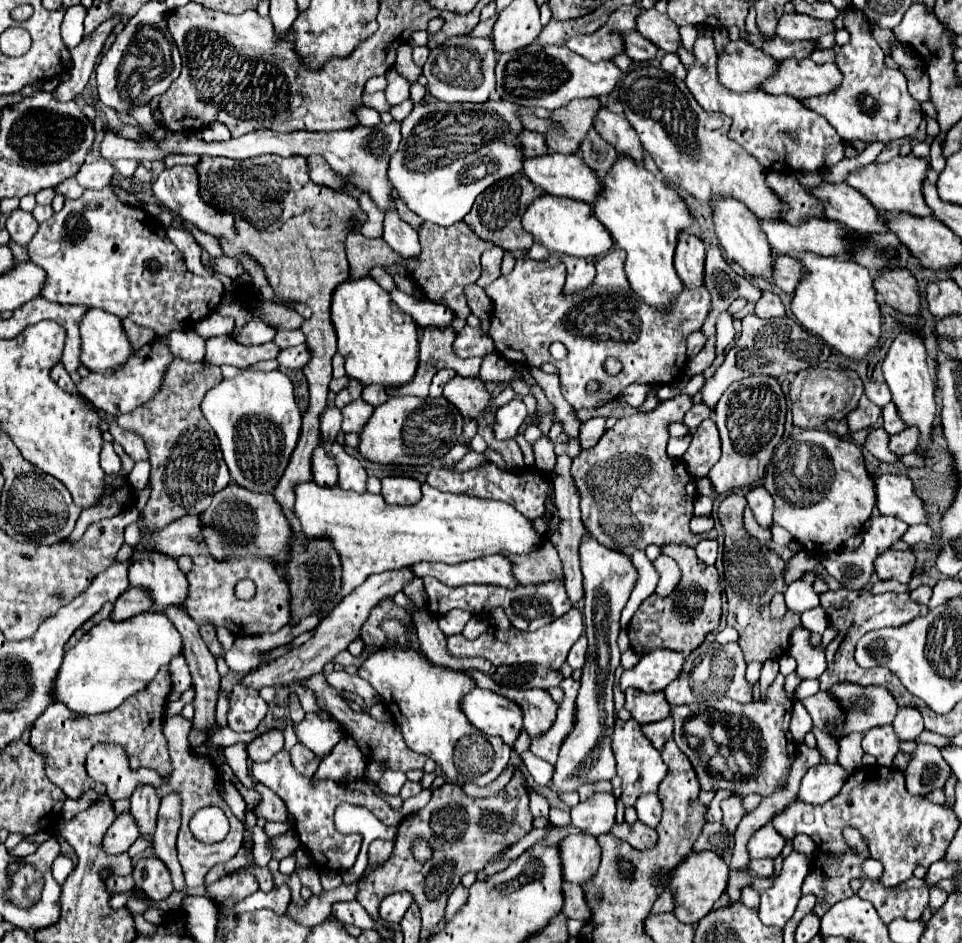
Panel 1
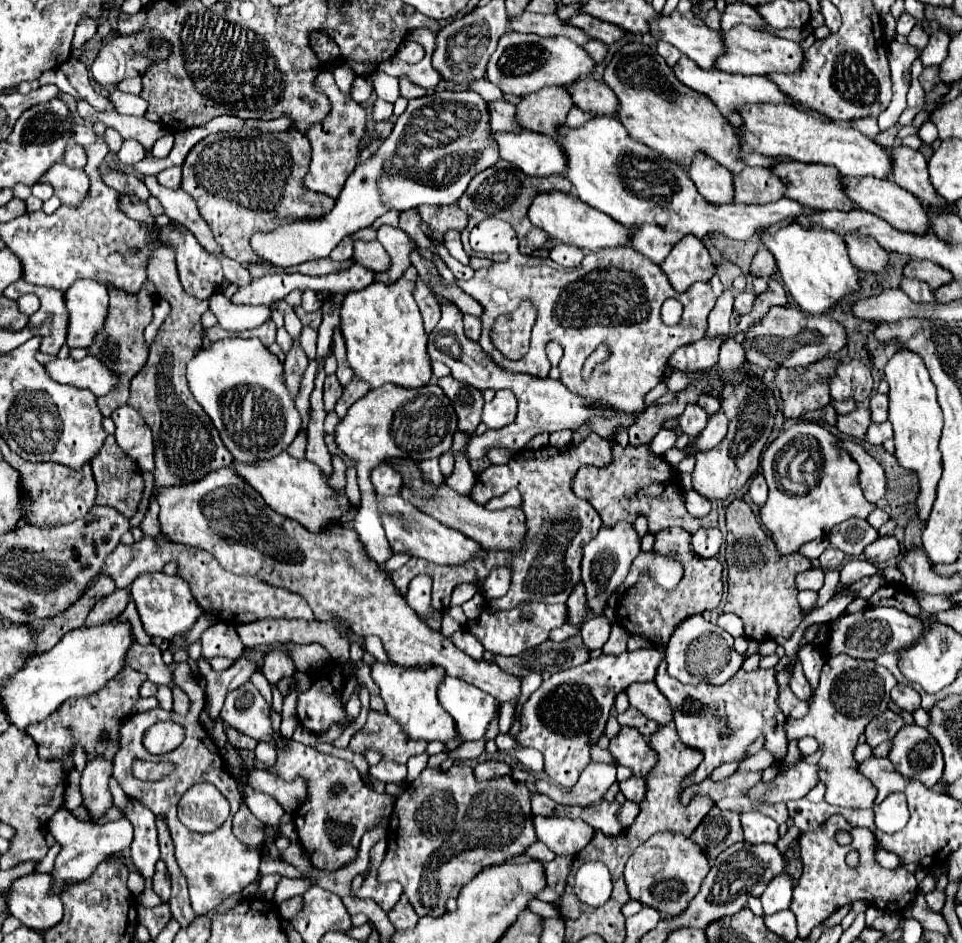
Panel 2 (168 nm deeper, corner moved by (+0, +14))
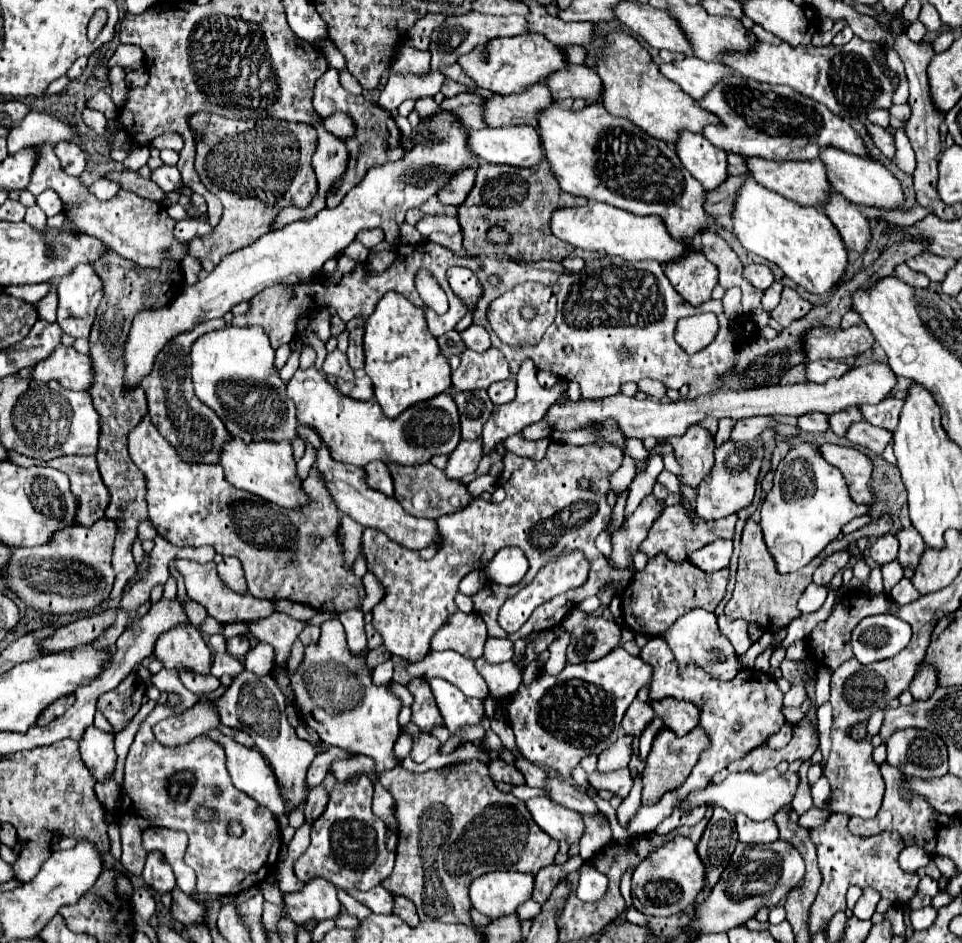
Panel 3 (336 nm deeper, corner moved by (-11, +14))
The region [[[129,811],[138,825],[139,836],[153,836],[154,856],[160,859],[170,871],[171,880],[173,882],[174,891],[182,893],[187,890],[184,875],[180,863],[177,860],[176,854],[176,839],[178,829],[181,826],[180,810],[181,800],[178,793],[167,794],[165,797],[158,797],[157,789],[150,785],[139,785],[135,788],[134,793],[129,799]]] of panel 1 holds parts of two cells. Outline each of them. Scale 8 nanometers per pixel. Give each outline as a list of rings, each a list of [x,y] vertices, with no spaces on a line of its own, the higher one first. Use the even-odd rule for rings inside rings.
[[[139,785],[131,794],[129,802],[129,811],[134,823],[138,825],[139,836],[153,836],[161,802],[157,789],[150,785]]]
[[[178,793],[161,797],[157,815],[155,834],[153,834],[154,856],[160,859],[170,871],[174,891],[187,890],[184,875],[176,854],[176,839],[181,826],[181,800]]]

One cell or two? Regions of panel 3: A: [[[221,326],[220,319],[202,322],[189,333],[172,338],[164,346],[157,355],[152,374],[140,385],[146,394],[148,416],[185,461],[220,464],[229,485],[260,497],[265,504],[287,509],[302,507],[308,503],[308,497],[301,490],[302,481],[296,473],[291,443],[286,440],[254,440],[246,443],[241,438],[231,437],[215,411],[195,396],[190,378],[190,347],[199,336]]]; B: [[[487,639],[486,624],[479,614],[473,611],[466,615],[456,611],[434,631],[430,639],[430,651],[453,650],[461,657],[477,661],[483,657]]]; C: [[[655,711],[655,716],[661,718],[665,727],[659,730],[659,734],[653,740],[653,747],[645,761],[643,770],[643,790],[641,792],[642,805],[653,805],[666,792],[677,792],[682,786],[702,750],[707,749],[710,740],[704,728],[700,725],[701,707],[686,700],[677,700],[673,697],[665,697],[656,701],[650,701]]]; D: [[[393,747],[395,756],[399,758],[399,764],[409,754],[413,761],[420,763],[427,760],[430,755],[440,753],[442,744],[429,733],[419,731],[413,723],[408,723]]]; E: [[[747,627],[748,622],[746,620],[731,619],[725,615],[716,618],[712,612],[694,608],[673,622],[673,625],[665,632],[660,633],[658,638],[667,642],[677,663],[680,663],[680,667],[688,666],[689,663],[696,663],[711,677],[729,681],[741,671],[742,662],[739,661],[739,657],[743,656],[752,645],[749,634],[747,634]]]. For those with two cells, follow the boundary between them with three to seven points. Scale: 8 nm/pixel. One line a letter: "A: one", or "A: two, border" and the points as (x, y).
A: two, border (232, 438), (220, 448), (220, 452), (217, 455), (218, 463)
B: one
C: two, border (699, 725), (684, 735), (678, 735), (668, 727), (665, 727)
D: two, border (402, 733), (407, 732), (413, 737), (410, 753)
E: two, border (718, 618), (718, 629), (730, 643), (738, 657)

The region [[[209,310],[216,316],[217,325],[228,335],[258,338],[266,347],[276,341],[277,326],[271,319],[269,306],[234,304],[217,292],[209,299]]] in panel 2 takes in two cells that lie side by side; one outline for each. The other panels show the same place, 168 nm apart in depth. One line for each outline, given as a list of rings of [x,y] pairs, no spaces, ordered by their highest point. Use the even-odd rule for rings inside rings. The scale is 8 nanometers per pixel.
[[[220,292],[210,297],[209,310],[216,316],[217,325],[228,335],[259,328],[271,320],[269,306],[234,304]]]
[[[268,320],[265,322],[264,325],[259,326],[259,328],[246,330],[244,332],[236,333],[237,337],[242,337],[245,339],[248,338],[258,338],[264,346],[268,347],[272,345],[273,342],[276,341],[277,337],[277,326],[274,324],[274,321]]]

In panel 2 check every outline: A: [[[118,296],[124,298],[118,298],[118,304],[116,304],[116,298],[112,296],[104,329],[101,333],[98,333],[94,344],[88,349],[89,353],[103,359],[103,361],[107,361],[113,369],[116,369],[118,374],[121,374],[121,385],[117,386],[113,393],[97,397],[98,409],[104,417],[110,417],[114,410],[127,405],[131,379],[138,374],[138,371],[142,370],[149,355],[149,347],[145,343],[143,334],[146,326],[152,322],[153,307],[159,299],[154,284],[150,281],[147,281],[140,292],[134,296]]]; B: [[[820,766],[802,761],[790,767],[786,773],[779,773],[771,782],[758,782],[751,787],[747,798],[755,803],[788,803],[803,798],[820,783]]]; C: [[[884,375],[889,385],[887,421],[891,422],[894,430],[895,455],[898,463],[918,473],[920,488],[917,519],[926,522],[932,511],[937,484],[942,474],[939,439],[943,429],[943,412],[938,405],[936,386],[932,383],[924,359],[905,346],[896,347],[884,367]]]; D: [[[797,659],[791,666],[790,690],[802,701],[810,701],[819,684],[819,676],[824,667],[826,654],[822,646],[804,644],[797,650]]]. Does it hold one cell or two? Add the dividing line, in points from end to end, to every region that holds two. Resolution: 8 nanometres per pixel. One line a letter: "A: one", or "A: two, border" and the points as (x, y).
A: one
B: one
C: one
D: two, border (796, 659), (799, 661), (803, 674), (813, 690)

